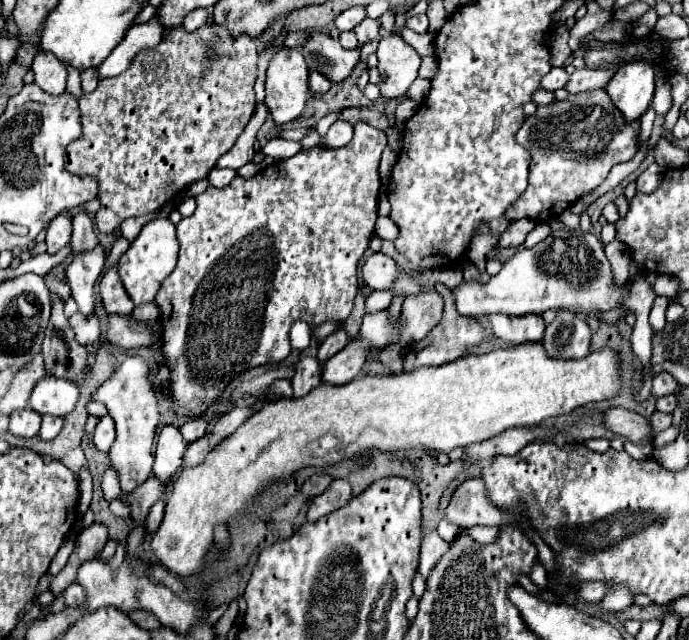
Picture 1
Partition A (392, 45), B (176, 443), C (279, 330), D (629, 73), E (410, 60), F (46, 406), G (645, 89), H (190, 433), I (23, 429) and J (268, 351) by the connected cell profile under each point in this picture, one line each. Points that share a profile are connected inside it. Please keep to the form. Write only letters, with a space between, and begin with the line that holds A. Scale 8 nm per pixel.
A E
B
C J
D G
F
H
I

